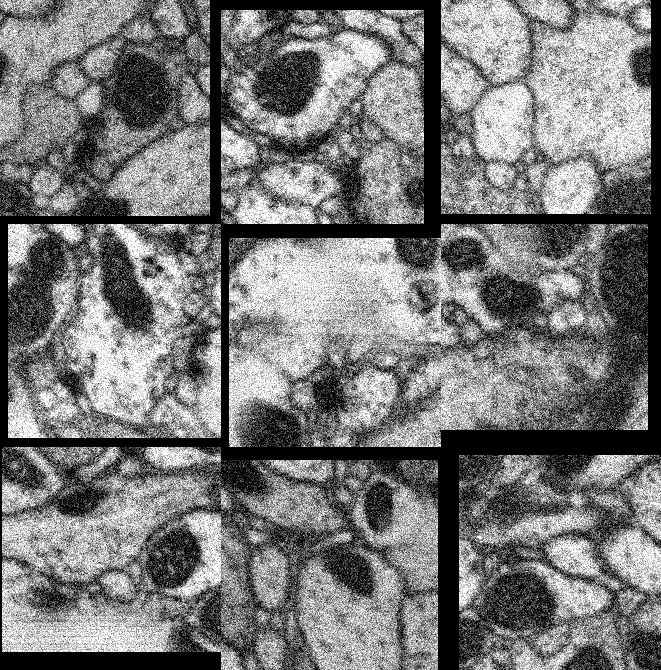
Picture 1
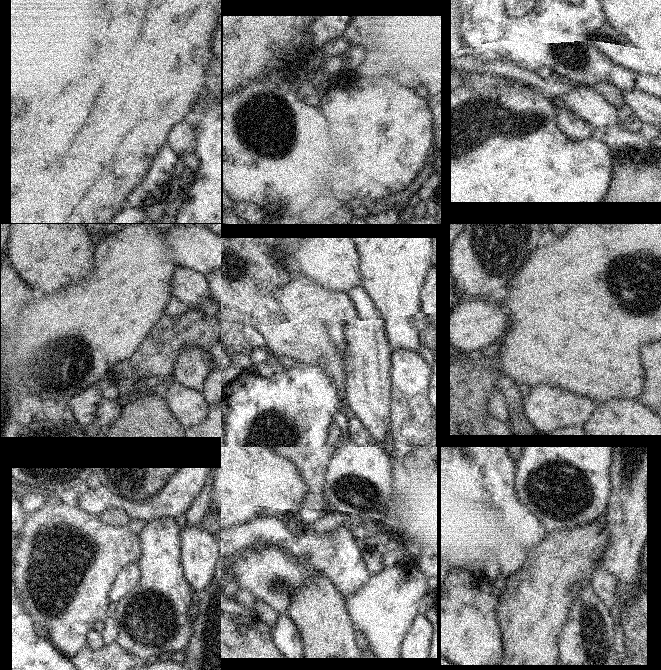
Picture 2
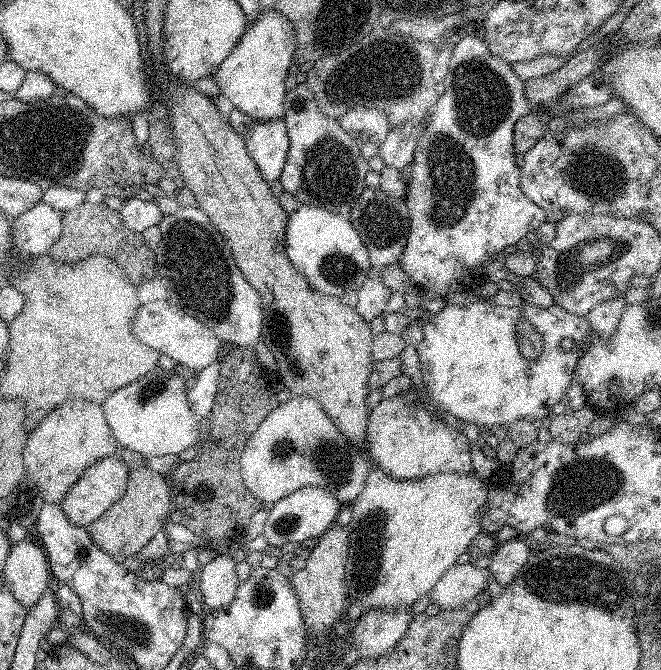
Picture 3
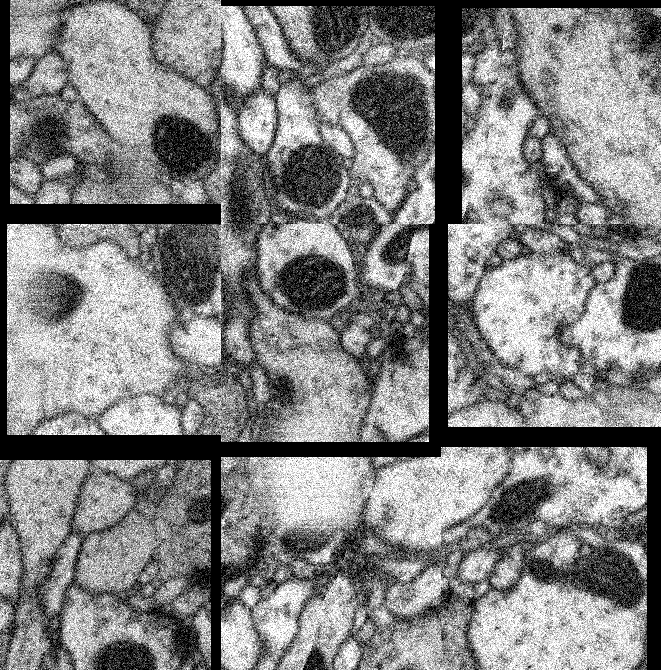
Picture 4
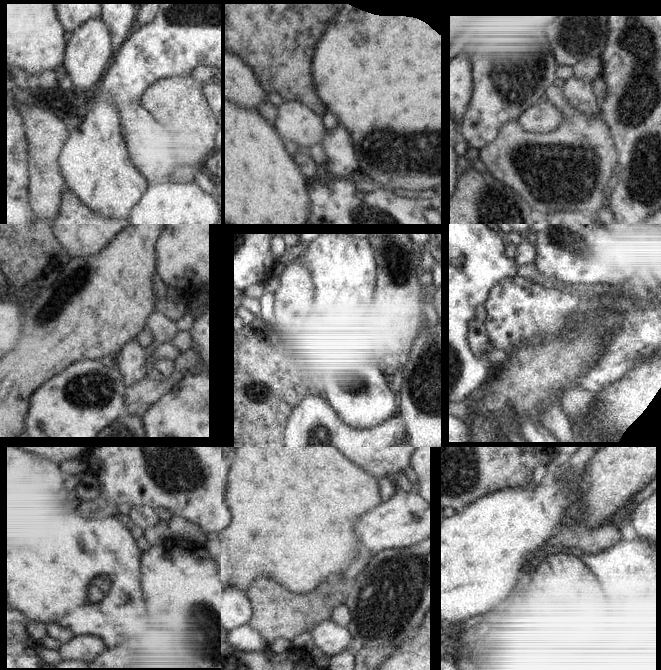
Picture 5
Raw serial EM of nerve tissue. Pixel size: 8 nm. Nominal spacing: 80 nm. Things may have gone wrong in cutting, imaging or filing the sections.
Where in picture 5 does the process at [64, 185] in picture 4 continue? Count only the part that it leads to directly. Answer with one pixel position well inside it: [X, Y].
[230, 607]

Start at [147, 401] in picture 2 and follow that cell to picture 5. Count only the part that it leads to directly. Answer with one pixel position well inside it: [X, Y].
[277, 612]

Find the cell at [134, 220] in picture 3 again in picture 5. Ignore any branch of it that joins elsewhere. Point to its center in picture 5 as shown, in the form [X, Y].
[332, 638]

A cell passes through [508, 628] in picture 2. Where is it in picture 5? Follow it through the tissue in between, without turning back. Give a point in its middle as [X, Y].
[97, 302]

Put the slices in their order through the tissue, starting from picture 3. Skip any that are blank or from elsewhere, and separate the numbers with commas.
3, 5, 1, 4, 2

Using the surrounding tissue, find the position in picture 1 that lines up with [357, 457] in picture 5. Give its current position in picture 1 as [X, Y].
[531, 118]

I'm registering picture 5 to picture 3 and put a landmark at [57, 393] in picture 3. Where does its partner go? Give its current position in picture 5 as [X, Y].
[82, 222]

